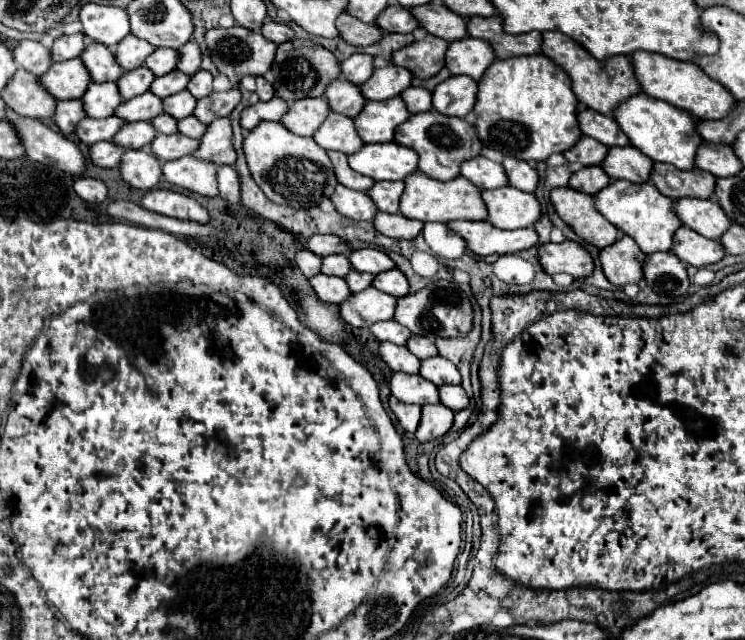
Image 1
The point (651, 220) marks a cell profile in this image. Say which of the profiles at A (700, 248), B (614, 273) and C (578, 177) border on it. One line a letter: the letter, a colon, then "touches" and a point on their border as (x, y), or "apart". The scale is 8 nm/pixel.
A: touches (674, 235)
B: touches (635, 243)
C: touches (603, 188)

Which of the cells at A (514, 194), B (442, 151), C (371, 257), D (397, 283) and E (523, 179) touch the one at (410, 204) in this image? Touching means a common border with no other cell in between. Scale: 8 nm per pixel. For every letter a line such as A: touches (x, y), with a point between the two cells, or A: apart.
A: touches (484, 205)
B: touches (436, 178)
C: apart
D: apart
E: apart

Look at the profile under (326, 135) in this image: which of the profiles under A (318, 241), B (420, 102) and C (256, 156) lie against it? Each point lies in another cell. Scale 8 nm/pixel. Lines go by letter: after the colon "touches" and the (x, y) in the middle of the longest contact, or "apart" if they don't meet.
A: apart
B: apart
C: touches (319, 144)

